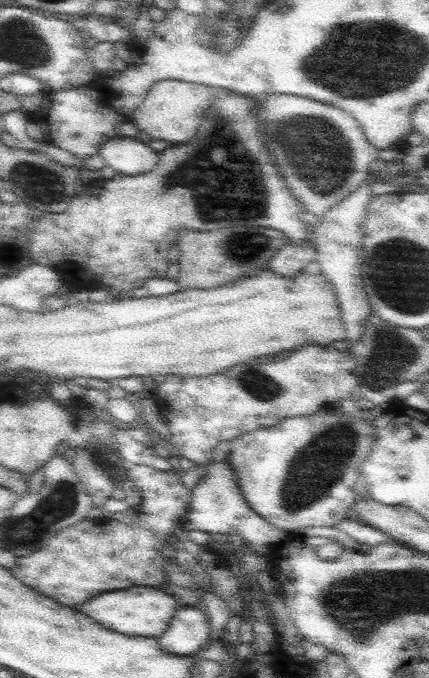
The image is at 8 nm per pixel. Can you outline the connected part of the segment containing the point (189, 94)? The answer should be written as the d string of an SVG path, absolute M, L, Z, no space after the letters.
M160 81L157 82L131 115L138 128L154 140L164 140L171 145L184 144L197 135L204 113L210 108L215 98L212 87L192 82Z

